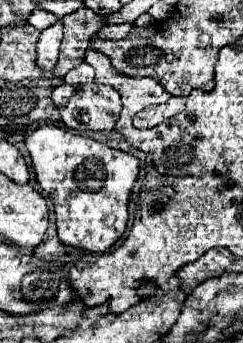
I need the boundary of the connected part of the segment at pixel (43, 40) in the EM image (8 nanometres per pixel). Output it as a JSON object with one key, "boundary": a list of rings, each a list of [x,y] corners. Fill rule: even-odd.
{"boundary":[[[61,20],[55,26],[51,26],[51,28],[41,32],[41,36],[37,40],[37,64],[43,70],[51,70],[55,66],[61,38],[63,38],[63,24],[61,24]]]}

